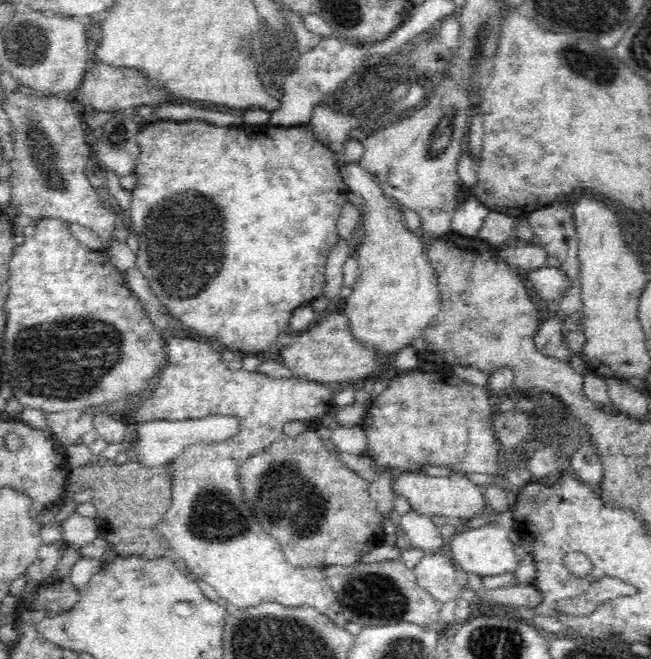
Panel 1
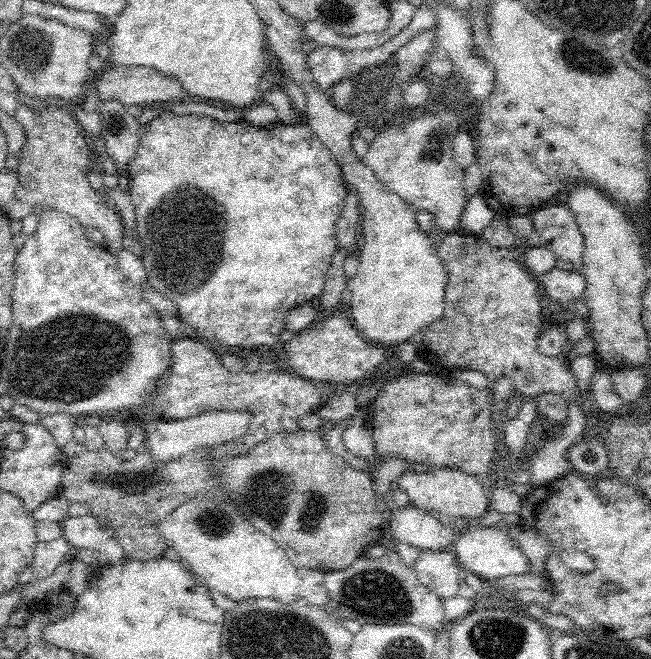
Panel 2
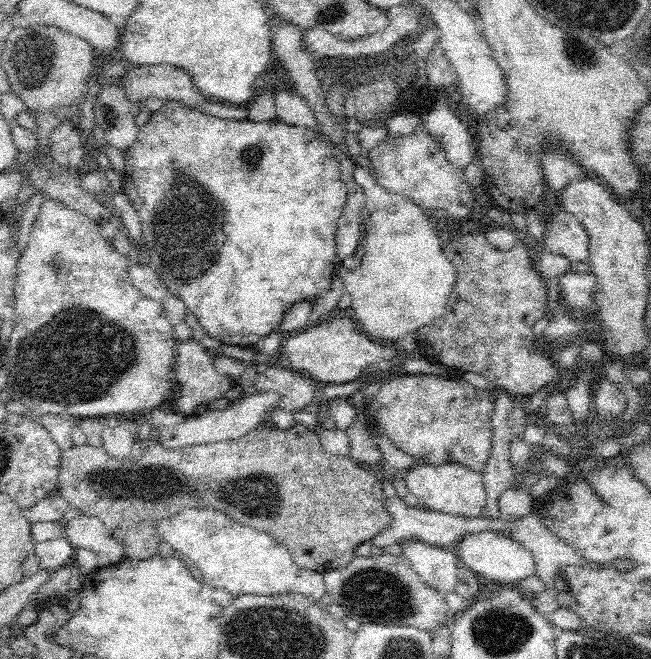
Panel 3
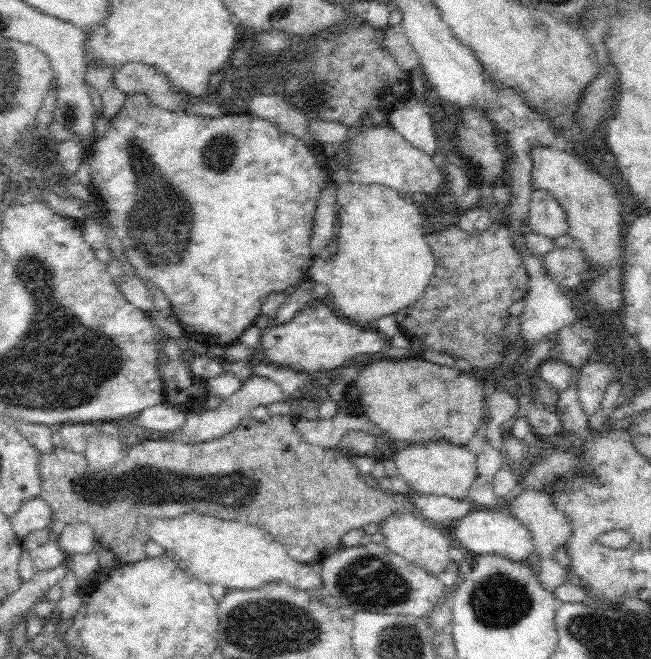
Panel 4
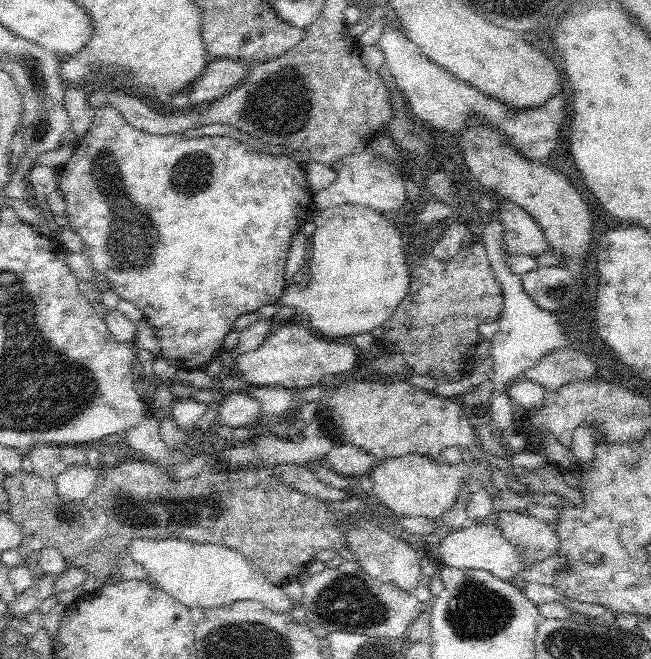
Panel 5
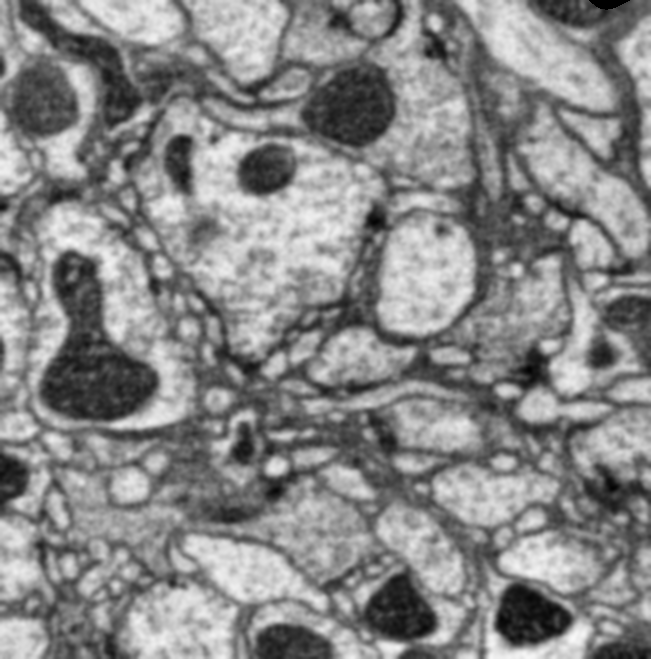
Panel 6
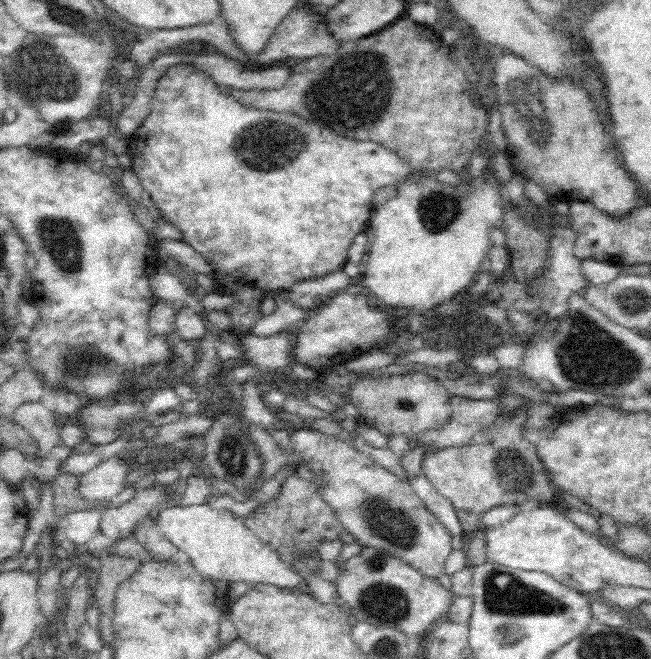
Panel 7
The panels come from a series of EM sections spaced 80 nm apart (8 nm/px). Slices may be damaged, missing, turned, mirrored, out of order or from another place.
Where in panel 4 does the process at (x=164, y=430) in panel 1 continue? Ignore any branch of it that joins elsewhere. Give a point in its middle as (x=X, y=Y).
(x=258, y=391)

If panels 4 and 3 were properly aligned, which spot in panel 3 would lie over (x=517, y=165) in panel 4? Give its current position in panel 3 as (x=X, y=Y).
(x=549, y=187)

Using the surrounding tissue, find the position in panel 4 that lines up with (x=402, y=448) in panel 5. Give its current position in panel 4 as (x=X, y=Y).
(x=428, y=428)

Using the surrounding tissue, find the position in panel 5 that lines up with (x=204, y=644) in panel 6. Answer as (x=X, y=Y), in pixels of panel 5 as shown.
(x=157, y=647)

